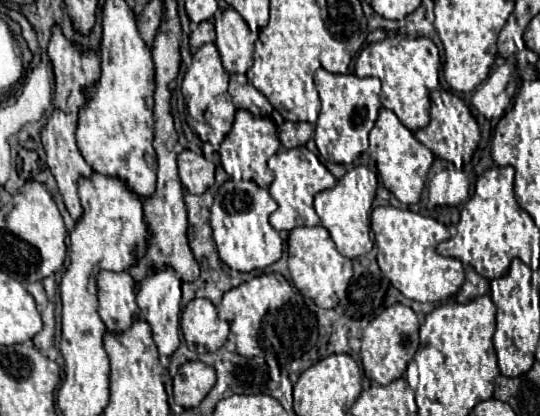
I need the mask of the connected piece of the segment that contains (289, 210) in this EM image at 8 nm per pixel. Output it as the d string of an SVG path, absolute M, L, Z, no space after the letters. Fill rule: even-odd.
M305 146L291 148L291 150L285 150L285 148L279 150L277 154L273 154L269 158L269 168L275 174L275 180L273 180L271 188L269 188L269 192L271 192L273 200L279 204L279 208L269 218L271 226L277 232L279 230L293 230L297 226L317 226L319 216L315 214L313 198L315 198L315 194L335 186L335 178L331 176L331 172Z

